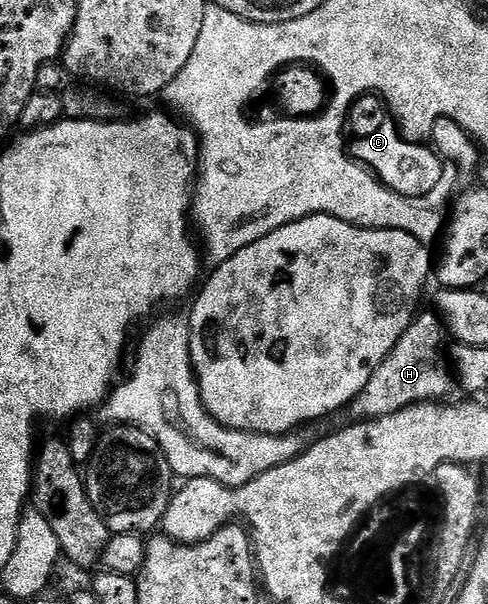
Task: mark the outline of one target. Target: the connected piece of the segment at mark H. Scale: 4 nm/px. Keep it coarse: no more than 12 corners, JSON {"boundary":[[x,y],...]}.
{"boundary":[[419,312],[350,402],[354,419],[442,403],[456,377],[437,312]]}

